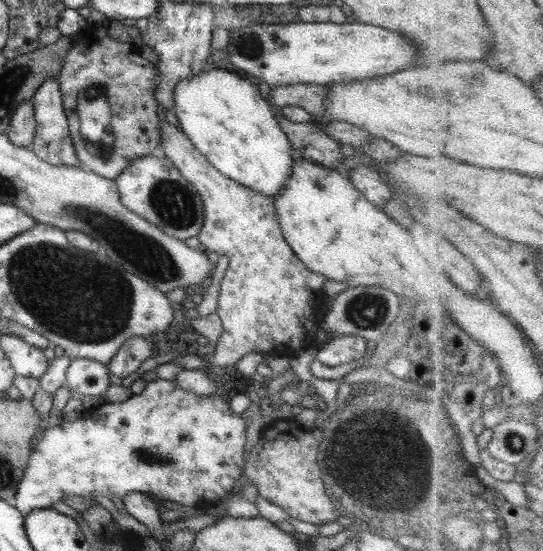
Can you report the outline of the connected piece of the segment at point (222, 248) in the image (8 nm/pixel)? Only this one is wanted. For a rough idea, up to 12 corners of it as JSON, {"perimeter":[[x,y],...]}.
{"perimeter":[[174,125],[156,153],[194,186],[200,248],[229,258],[210,366],[313,341],[327,279],[272,199],[222,176]]}

